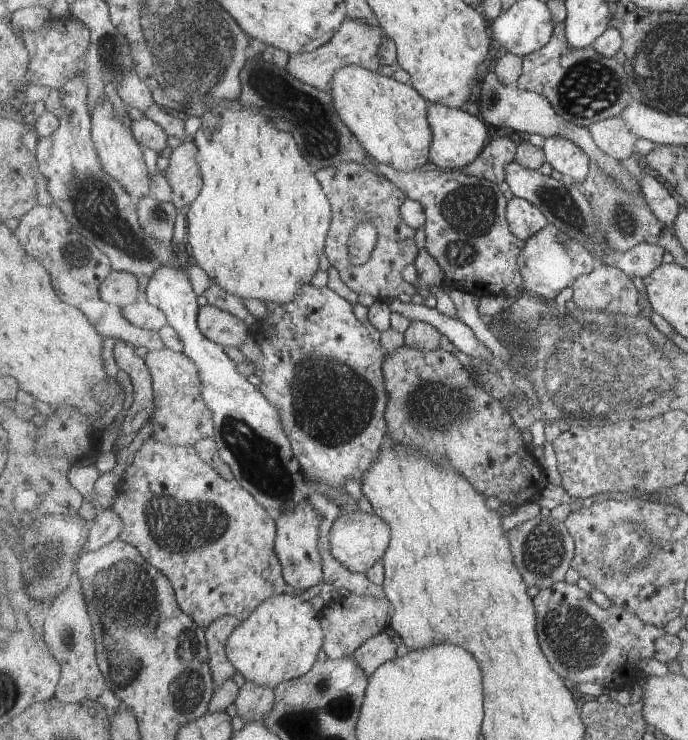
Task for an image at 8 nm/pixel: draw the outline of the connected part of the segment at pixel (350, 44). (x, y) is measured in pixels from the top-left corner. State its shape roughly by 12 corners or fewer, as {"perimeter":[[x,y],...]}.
{"perimeter":[[347,17],[311,52],[290,55],[287,69],[329,90],[337,70],[377,72],[389,38],[380,24]]}

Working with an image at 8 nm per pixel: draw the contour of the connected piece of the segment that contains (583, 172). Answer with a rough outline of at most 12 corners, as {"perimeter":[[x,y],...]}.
{"perimeter":[[564,136],[545,140],[546,160],[564,180],[582,183],[589,155]]}

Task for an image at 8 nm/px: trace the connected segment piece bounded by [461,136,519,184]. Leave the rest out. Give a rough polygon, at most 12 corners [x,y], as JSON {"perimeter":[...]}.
{"perimeter":[[513,136],[489,141],[475,162],[461,170],[499,184],[516,160]]}

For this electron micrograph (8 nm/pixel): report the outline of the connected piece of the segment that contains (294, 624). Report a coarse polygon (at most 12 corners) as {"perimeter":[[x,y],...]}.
{"perimeter":[[300,595],[268,598],[231,635],[246,681],[301,678],[326,641]]}

